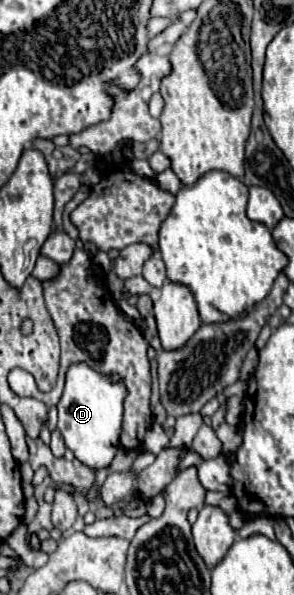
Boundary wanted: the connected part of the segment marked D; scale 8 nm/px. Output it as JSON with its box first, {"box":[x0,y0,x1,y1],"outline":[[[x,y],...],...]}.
{"box":[57,361,127,471],"outline":[[[85,361],[69,365],[65,375],[65,389],[57,403],[59,431],[65,445],[75,453],[75,459],[79,459],[91,471],[107,469],[121,447],[119,437],[125,397],[127,389],[123,381],[113,381],[111,375],[97,373],[91,365],[85,365]]]}

